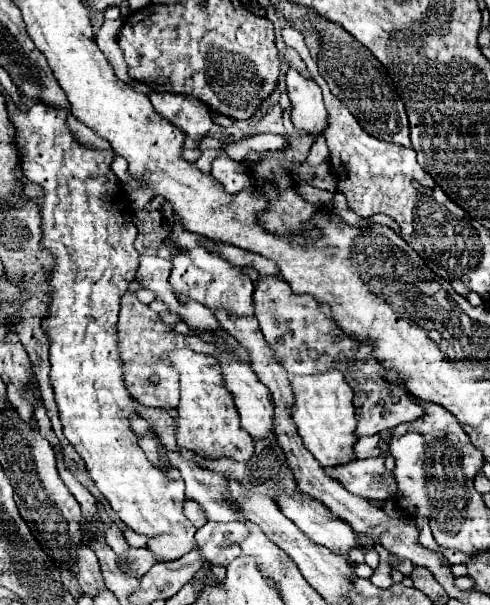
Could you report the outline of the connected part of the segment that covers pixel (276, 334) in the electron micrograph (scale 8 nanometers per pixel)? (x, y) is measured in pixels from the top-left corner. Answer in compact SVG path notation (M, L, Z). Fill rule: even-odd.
M260 277L254 291L254 307L268 345L274 349L278 363L290 375L318 375L328 369L336 369L344 375L346 383L356 391L354 407L358 437L376 435L384 429L394 429L400 423L412 423L424 415L420 401L404 387L404 383L400 383L400 379L396 379L396 371L380 367L368 343L356 343L356 339L348 339L348 335L336 327L336 319L332 319L326 303L322 307L322 303L316 303L310 295L292 293L284 279Z

